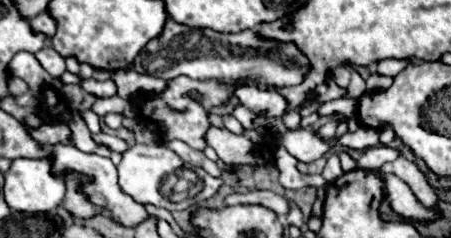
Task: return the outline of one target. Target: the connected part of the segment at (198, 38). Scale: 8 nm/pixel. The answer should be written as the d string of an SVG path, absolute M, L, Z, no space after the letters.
M171 18L167 20L163 34L141 50L133 66L139 74L149 74L165 80L185 74L195 80L245 80L277 90L285 86L297 86L311 72L309 58L293 42L263 38L259 30L243 30L237 34L221 34L207 28L195 30Z

